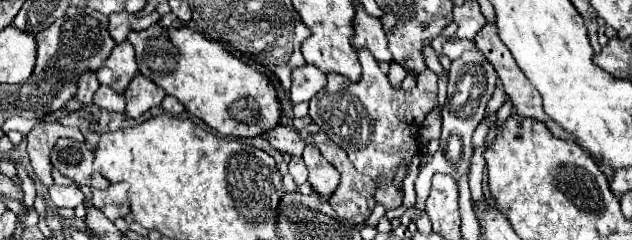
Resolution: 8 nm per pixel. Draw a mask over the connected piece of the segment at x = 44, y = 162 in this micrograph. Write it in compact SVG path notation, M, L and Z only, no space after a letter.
M42 120L38 122L28 134L26 134L26 142L28 142L28 156L34 168L34 174L42 180L44 186L52 186L52 164L50 164L50 150L54 146L54 142L58 138L74 138L84 142L84 136L78 128L68 128L62 126L56 120Z

